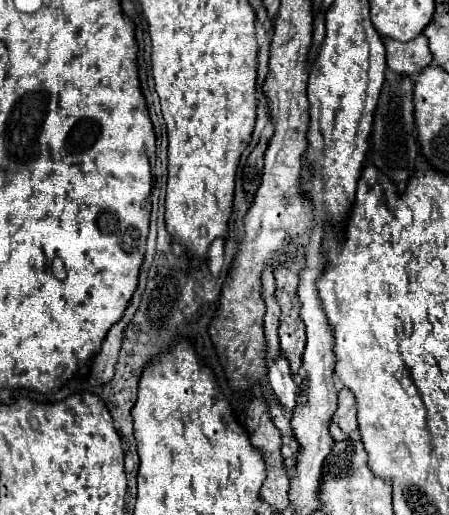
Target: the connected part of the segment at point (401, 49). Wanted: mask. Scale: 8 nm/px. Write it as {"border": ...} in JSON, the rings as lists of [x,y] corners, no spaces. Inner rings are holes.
{"border":[[[419,35],[411,43],[399,43],[395,39],[385,37],[383,43],[387,49],[387,67],[395,73],[415,77],[433,63],[425,35]]]}

